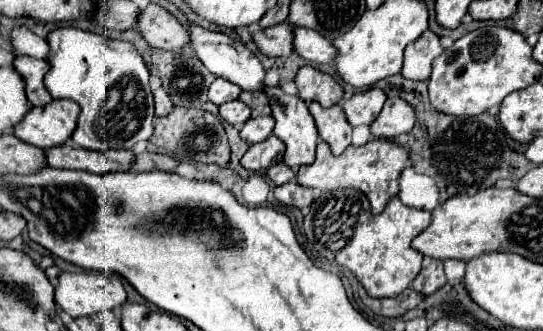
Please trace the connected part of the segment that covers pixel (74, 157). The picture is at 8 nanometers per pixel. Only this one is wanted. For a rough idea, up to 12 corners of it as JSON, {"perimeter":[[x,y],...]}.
{"perimeter":[[45,150],[51,168],[129,172],[133,150]]}

